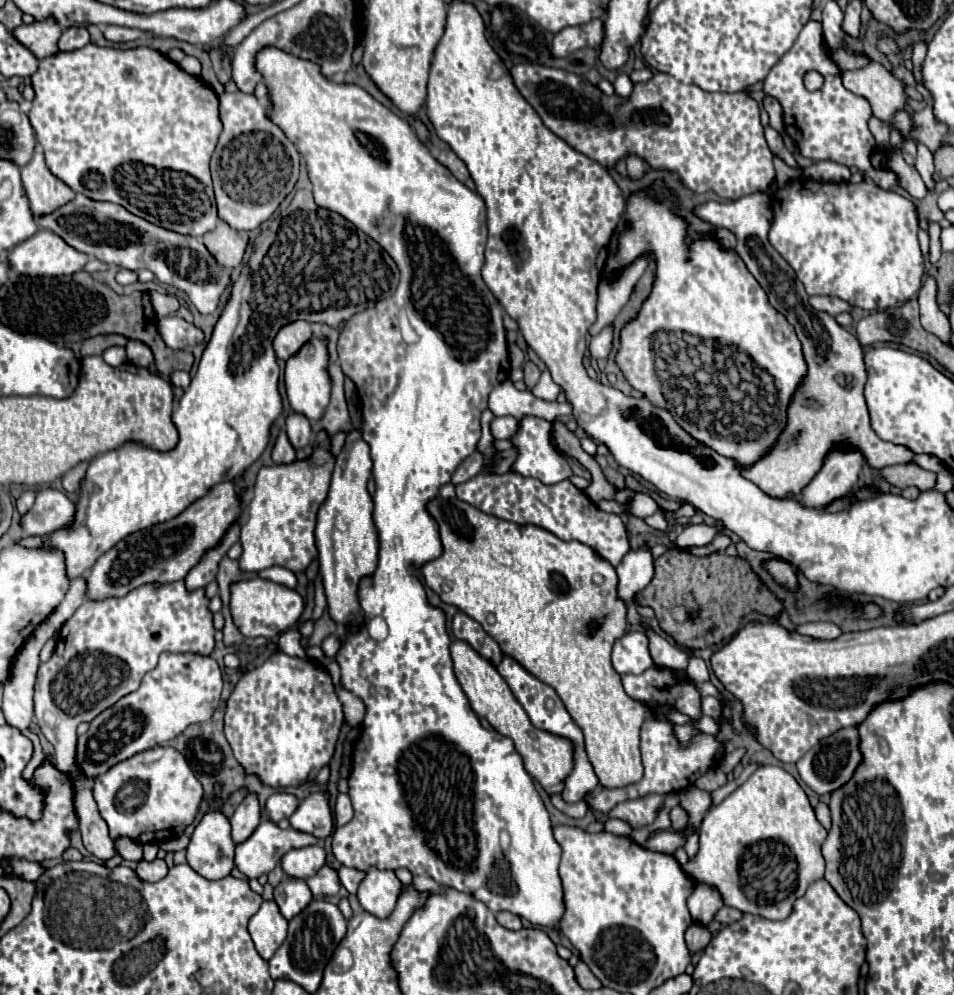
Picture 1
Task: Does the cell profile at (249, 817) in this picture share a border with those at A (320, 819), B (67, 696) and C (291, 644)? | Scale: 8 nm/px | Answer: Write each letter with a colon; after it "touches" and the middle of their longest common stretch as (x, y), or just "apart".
A: apart
B: apart
C: apart

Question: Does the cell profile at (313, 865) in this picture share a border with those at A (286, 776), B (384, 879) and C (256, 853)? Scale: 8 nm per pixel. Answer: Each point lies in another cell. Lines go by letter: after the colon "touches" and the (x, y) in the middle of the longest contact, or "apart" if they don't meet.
A: apart
B: apart
C: touches (296, 848)

